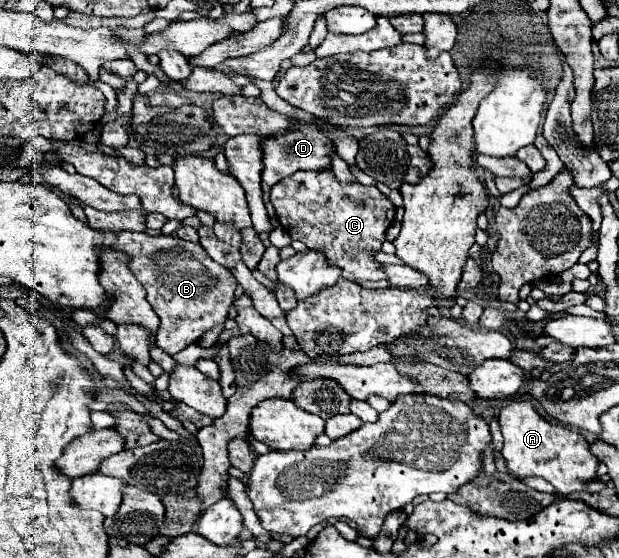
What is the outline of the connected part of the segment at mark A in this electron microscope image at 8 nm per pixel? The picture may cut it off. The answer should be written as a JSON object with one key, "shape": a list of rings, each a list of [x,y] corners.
{"shape":[[[512,399],[510,403],[506,403],[500,409],[498,423],[504,435],[502,455],[514,475],[544,477],[560,495],[582,491],[584,483],[596,479],[600,459],[592,455],[588,441],[578,433],[578,429],[542,417],[530,399]]]}

